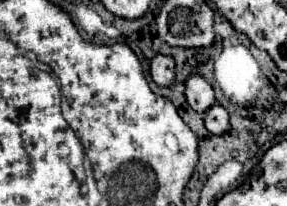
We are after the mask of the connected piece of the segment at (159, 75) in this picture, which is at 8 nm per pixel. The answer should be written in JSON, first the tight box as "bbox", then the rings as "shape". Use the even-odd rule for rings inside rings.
{"bbox":[151,54,175,86],"shape":[[[157,54],[151,58],[151,78],[157,86],[171,86],[175,82],[175,62],[171,56]]]}

